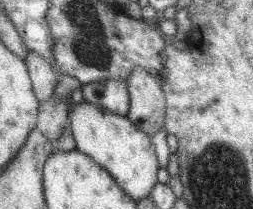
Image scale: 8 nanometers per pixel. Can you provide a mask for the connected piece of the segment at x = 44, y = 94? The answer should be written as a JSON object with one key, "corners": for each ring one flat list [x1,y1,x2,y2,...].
{"corners":[[27,50,26,58,24,58,24,64,31,80,32,90,35,99,42,103,53,96,55,86,59,79,48,61,44,60,42,56]]}

